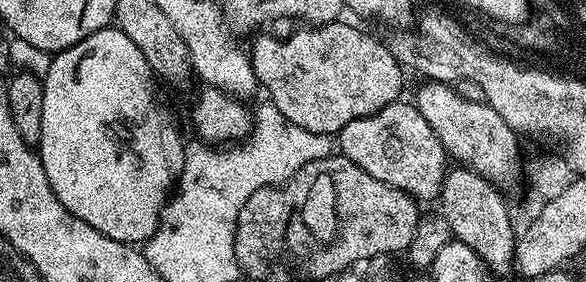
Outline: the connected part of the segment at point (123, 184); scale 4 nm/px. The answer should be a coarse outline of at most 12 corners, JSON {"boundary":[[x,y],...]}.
{"boundary":[[118,28],[58,51],[37,153],[57,200],[146,242],[185,142]]}

